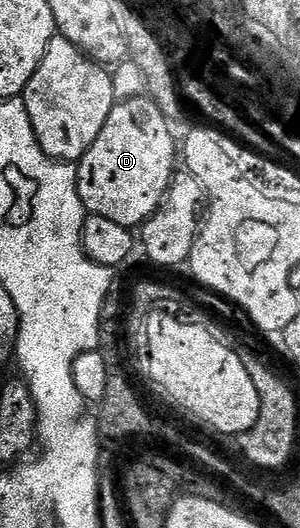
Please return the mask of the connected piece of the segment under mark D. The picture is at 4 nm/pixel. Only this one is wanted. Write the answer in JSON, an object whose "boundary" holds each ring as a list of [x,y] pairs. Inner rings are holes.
{"boundary":[[[143,94],[140,96],[119,99],[108,114],[106,125],[100,130],[96,142],[92,142],[92,146],[83,154],[81,160],[77,161],[76,164],[76,187],[80,194],[80,198],[82,199],[83,209],[85,209],[89,215],[108,218],[112,222],[120,222],[120,226],[124,226],[131,230],[137,229],[139,226],[145,224],[146,219],[162,205],[162,199],[165,198],[166,191],[170,189],[170,184],[174,181],[174,174],[176,171],[174,159],[176,161],[179,159],[180,148],[177,143],[174,145],[174,132],[170,128],[173,128],[171,121],[166,119],[166,115],[160,110],[158,103],[149,95]]]}

